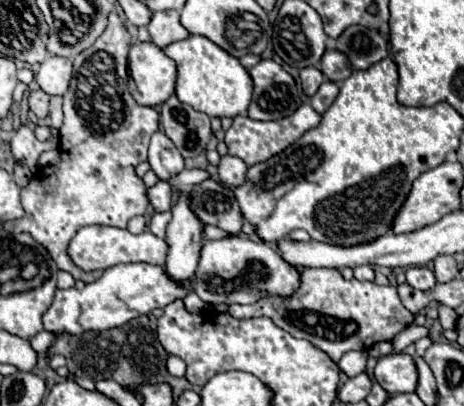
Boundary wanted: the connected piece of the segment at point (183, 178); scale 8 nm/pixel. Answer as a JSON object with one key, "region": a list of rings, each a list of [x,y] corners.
{"region":[[[184,169],[181,174],[177,174],[175,178],[167,180],[175,190],[183,190],[185,186],[200,184],[204,180],[210,178],[209,173],[202,169]]]}

